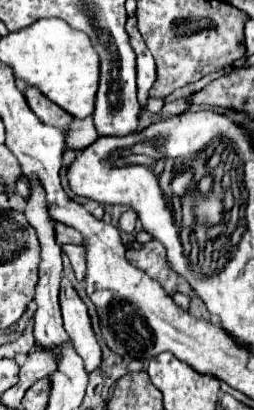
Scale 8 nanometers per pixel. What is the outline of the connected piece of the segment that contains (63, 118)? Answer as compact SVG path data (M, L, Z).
M30 87L26 91L26 101L28 101L30 109L36 113L36 117L40 117L46 125L60 127L62 131L66 131L68 125L74 121L72 115L68 115L68 111L64 111L62 107L56 107L52 101L48 101L44 95L40 95L40 91L36 91L36 87Z

